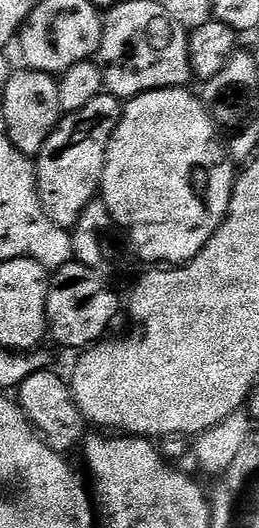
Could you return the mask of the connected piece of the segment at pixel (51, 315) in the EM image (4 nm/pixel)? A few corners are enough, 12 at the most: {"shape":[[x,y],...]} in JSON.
{"shape":[[74,260],[50,275],[50,337],[82,352],[119,314],[112,283]]}

